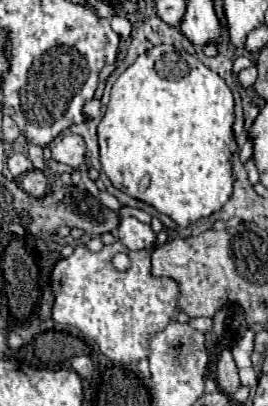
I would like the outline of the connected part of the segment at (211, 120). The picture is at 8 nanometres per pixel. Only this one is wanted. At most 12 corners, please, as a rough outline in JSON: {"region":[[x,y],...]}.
{"region":[[173,45],[97,127],[123,193],[187,227],[231,197],[235,101]]}

